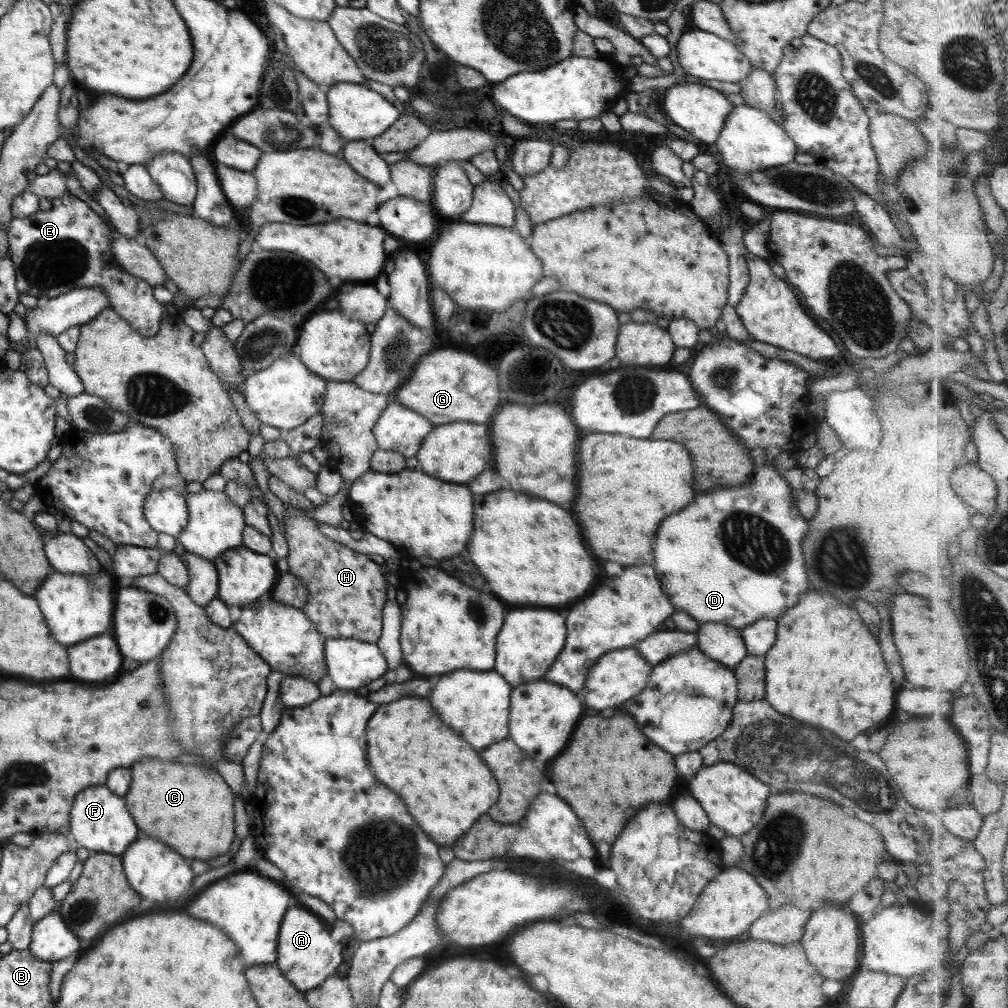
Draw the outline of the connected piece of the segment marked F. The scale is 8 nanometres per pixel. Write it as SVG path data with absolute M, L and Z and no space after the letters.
M104 785L85 788L72 798L70 835L77 846L95 853L109 853L120 856L137 836L135 822L127 812L124 797L115 796Z

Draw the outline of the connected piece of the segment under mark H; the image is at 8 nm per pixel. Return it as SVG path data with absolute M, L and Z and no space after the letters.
M285 504L284 508L287 573L298 578L308 590L305 606L301 608L303 614L315 625L323 641L329 638L353 638L376 644L382 631L382 606L386 601L387 584L400 589L402 570L390 575L384 566L375 564L367 555L323 538L317 528L318 523L307 518L303 514L305 510L289 504Z

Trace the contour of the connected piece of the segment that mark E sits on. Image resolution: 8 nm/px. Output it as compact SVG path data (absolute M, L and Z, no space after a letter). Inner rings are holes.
M67 192L59 198L50 200L51 207L47 211L37 211L25 218L12 218L8 231L8 256L14 268L16 289L18 294L29 294L39 300L51 299L65 294L68 290L83 287L99 287L112 299L111 310L123 318L129 326L140 335L151 337L159 330L161 317L177 315L179 310L167 304L158 304L152 295L152 286L141 279L125 273L115 264L110 251L108 232L112 228L102 221L97 213L91 211L86 203Z

